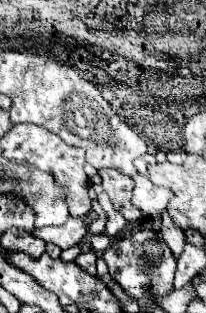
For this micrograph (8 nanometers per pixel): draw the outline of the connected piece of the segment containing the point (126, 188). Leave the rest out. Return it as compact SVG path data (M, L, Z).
M102 168L100 172L102 178L102 188L108 192L110 202L114 204L114 208L128 220L128 222L136 222L142 214L140 210L136 210L136 206L132 206L130 202L130 194L132 194L132 186L134 180L130 176L124 176L116 170L110 168Z

